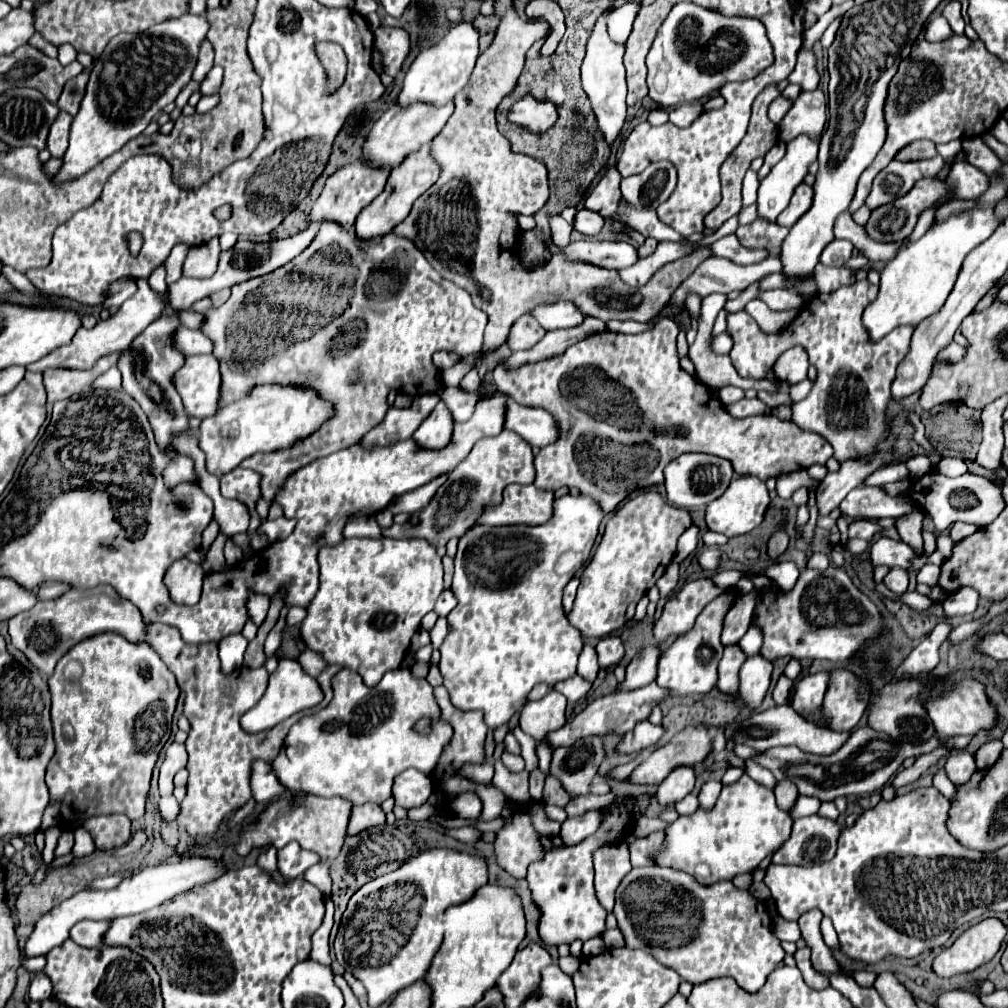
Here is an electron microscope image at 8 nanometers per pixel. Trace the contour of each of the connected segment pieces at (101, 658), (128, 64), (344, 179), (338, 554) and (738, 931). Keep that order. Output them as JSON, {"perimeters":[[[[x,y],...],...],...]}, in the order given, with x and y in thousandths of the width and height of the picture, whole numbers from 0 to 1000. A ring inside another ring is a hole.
{"perimeters":[[[[100,628],[76,638],[57,658],[55,668],[49,672],[49,686],[53,693],[51,715],[55,729],[55,749],[49,755],[45,777],[51,787],[51,797],[59,799],[61,816],[84,816],[88,811],[108,807],[122,807],[130,814],[142,811],[152,761],[160,741],[164,739],[166,731],[170,731],[168,717],[180,688],[174,670],[146,640],[132,640],[120,630]],[[124,662],[130,662],[130,668],[136,670],[124,670]]],[[[186,13],[178,19],[156,23],[136,35],[120,33],[112,37],[92,64],[84,98],[70,124],[63,166],[55,174],[55,180],[68,180],[86,172],[104,156],[118,150],[128,138],[140,134],[158,110],[172,102],[178,90],[189,80],[205,29],[207,23],[201,15]]],[[[356,160],[342,164],[340,168],[336,168],[324,178],[318,195],[313,199],[309,211],[305,213],[305,221],[309,223],[309,221],[318,221],[318,219],[332,219],[342,229],[348,229],[354,213],[364,205],[364,201],[368,201],[380,189],[384,176],[386,176],[386,170],[366,168],[366,166],[360,166],[360,162]]],[[[340,535],[332,543],[322,541],[316,545],[316,563],[318,580],[313,594],[305,602],[307,610],[299,618],[301,636],[307,644],[318,648],[326,658],[354,666],[362,680],[370,682],[382,666],[398,660],[420,610],[432,604],[432,598],[439,588],[438,555],[420,535]]],[[[636,860],[636,868],[634,868],[634,878],[632,880],[618,880],[614,878],[612,882],[612,894],[610,894],[610,910],[612,910],[612,916],[614,916],[614,922],[620,930],[620,938],[626,939],[626,941],[638,941],[642,943],[644,947],[650,947],[650,951],[658,957],[664,957],[668,959],[678,973],[684,973],[684,975],[697,975],[697,973],[703,973],[703,971],[709,971],[709,969],[727,969],[731,971],[731,975],[741,981],[741,983],[751,983],[753,979],[757,979],[761,967],[777,953],[779,949],[779,943],[775,941],[773,938],[773,932],[767,928],[765,924],[765,912],[761,908],[761,902],[759,902],[759,908],[757,908],[757,896],[753,892],[749,892],[743,884],[735,884],[731,882],[725,874],[717,874],[717,876],[707,876],[707,878],[701,878],[697,880],[695,876],[689,876],[689,872],[686,872],[686,868],[682,868],[680,864],[670,864],[666,860]]]]}

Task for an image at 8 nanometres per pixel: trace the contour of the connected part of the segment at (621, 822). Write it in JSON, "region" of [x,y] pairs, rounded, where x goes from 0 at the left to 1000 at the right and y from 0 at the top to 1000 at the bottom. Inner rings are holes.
{"region":[[[626,789],[612,791],[608,797],[596,803],[598,814],[590,828],[582,830],[578,836],[568,840],[549,840],[541,842],[537,854],[531,854],[523,862],[525,882],[529,886],[529,894],[535,898],[539,910],[535,914],[535,928],[541,938],[557,938],[566,936],[570,932],[582,934],[600,924],[600,900],[592,894],[588,884],[588,844],[596,842],[600,836],[610,838],[620,834],[624,828],[628,811],[622,803],[622,795]]]}

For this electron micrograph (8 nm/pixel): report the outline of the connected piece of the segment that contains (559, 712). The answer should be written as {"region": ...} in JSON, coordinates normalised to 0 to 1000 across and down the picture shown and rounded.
{"region":[[[545,686],[535,695],[525,695],[517,705],[515,721],[519,727],[527,729],[531,735],[539,735],[545,725],[551,725],[561,719],[563,693],[555,686]]]}

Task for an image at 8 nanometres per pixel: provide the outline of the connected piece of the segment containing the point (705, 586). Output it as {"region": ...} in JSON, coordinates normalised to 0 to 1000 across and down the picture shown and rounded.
{"region":[[[703,572],[680,578],[676,586],[662,594],[656,612],[650,616],[650,634],[654,638],[660,638],[664,632],[674,632],[686,626],[697,602],[721,586],[723,584],[711,582]]]}

